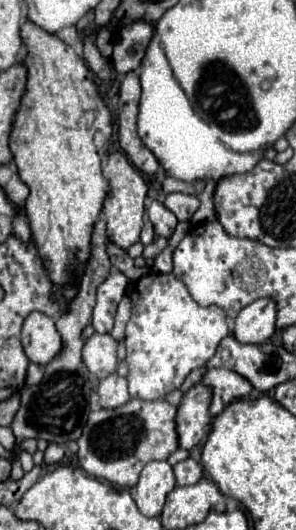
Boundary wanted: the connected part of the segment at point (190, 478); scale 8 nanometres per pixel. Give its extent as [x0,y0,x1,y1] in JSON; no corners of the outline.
[174,458,202,486]

